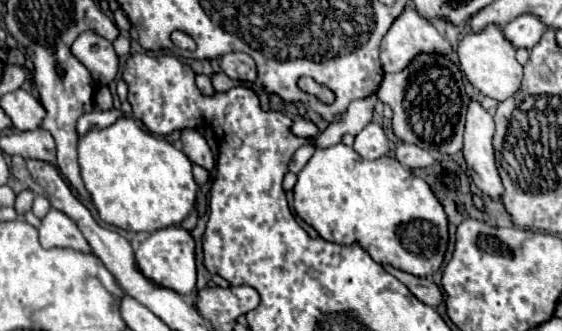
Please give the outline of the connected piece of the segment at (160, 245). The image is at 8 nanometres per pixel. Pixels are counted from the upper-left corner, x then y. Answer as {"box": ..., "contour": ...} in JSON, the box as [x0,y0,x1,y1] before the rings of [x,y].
{"box":[135,226,195,296],"contour":[[[171,226],[153,232],[147,240],[141,242],[141,246],[135,250],[135,264],[143,276],[147,276],[151,282],[159,284],[161,288],[171,288],[173,292],[187,296],[195,290],[195,242],[191,234],[183,228]]]}

